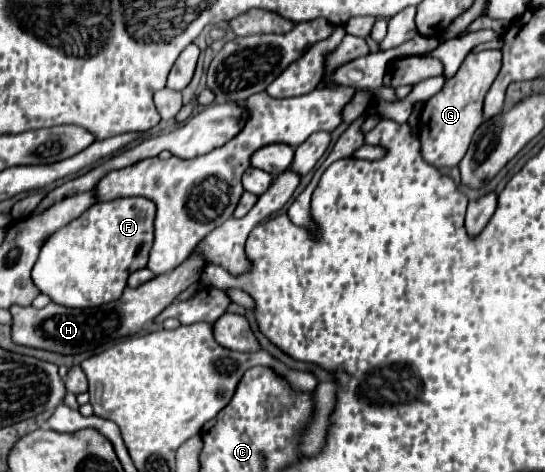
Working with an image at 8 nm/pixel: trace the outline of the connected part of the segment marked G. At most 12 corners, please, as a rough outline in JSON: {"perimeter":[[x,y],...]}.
{"perimeter":[[470,52],[419,122],[423,158],[453,168],[483,122],[501,52]]}

